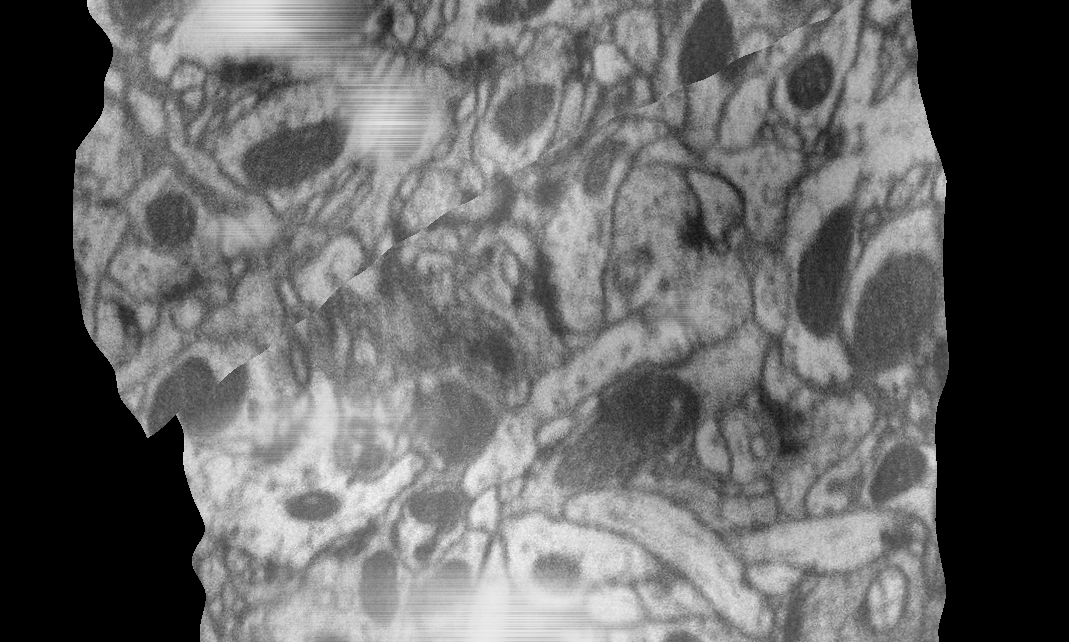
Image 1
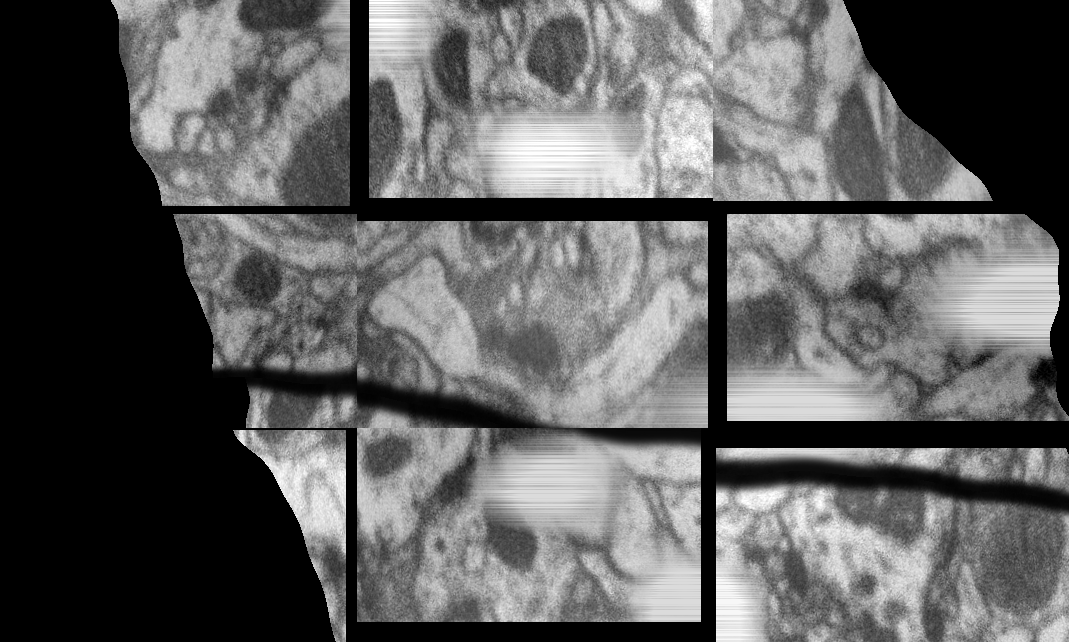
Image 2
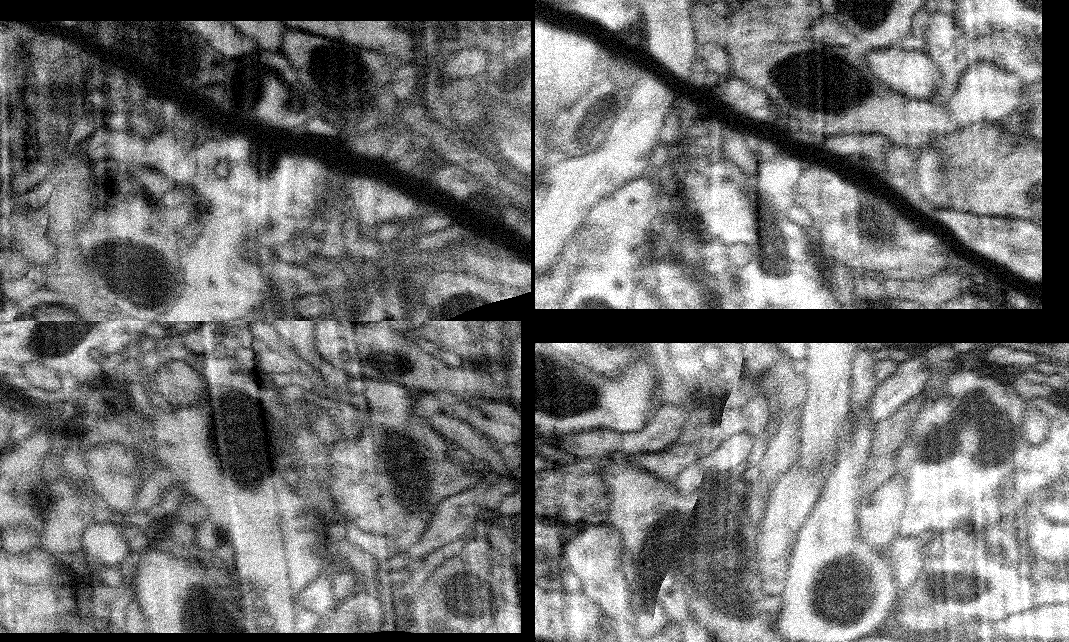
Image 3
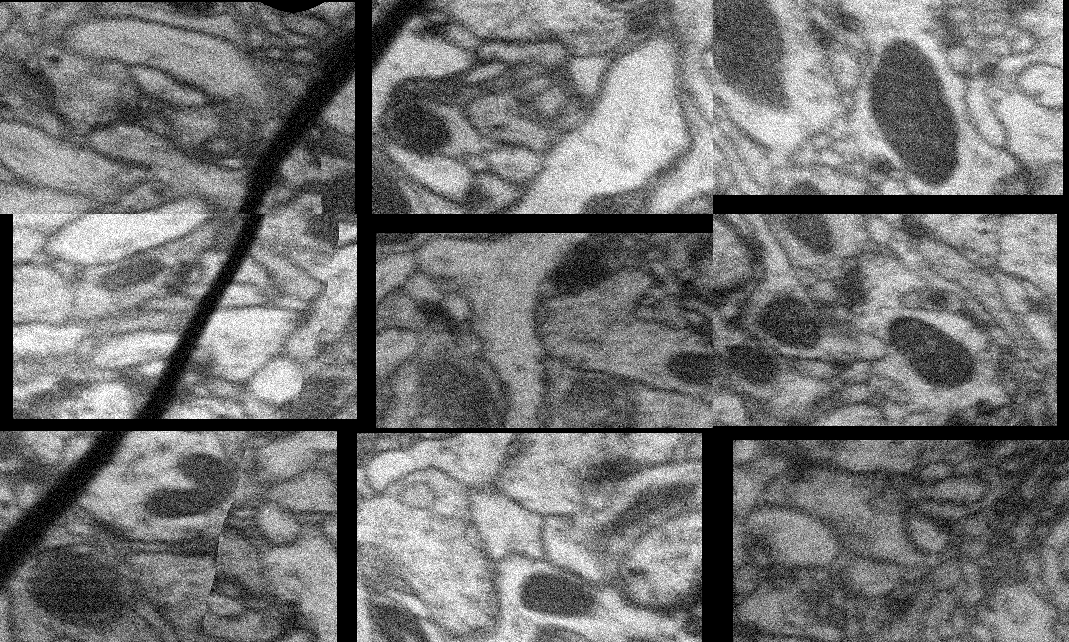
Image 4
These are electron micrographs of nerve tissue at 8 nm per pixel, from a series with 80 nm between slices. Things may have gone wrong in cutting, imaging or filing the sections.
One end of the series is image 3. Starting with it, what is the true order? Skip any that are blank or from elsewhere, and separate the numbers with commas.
3, 1, 2, 4

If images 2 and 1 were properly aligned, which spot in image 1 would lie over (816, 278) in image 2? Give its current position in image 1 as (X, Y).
(730, 373)

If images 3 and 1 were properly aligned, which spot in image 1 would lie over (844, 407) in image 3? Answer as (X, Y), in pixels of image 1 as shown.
(734, 562)

